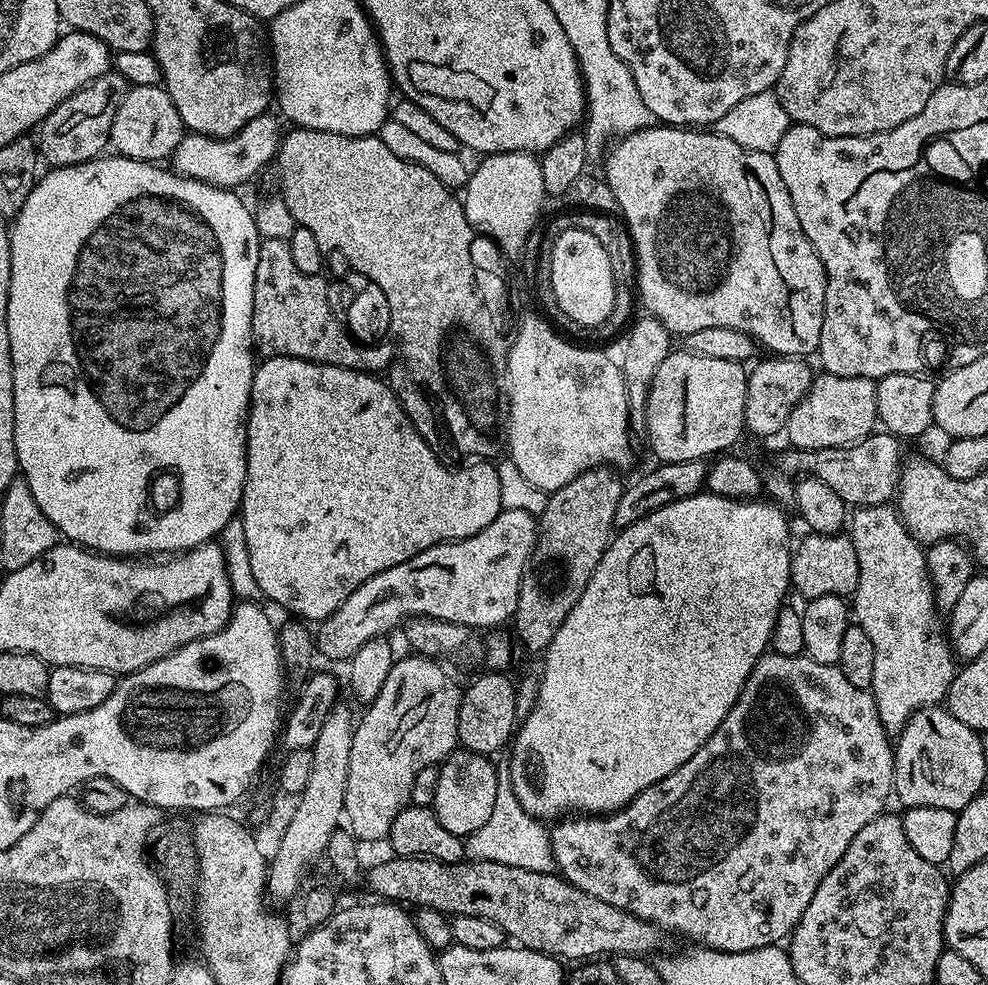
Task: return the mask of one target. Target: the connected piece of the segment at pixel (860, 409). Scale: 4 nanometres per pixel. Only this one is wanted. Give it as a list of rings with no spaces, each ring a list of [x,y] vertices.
[[[829,372],[817,375],[810,390],[794,406],[788,419],[786,437],[788,444],[802,450],[845,448],[871,436],[877,427],[878,398],[876,381],[870,378],[846,378]]]

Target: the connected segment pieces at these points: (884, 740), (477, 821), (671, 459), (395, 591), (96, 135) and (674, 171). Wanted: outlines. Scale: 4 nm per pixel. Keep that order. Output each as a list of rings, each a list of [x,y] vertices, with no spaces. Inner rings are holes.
[[[765,654],[754,666],[750,678],[746,678],[730,714],[722,718],[722,726],[714,730],[712,737],[698,749],[694,758],[682,762],[678,770],[635,796],[625,808],[604,815],[576,814],[553,823],[550,828],[552,853],[559,875],[578,886],[578,890],[594,894],[594,898],[602,898],[602,902],[610,902],[610,906],[618,906],[638,918],[649,920],[665,933],[681,932],[697,940],[697,945],[717,952],[758,950],[762,946],[780,944],[791,936],[826,874],[838,866],[842,854],[846,854],[846,848],[854,842],[854,834],[858,834],[866,822],[874,822],[874,818],[887,809],[884,807],[888,804],[888,796],[890,800],[894,792],[895,771],[894,744],[889,732],[882,726],[882,718],[878,718],[878,706],[871,691],[854,686],[854,682],[846,682],[846,674],[842,674],[837,665],[819,664],[803,654]]]
[[[457,750],[442,761],[439,770],[438,787],[430,807],[450,834],[466,838],[474,834],[478,826],[483,826],[494,811],[494,798],[498,794],[496,765],[489,757],[477,752]]]
[[[673,350],[658,366],[658,374],[650,382],[650,394],[646,398],[643,435],[657,457],[665,464],[704,460],[724,454],[740,435],[745,435],[744,415],[746,414],[746,386],[748,372],[745,365],[737,360],[725,362],[723,358],[706,358],[683,350]]]
[[[503,509],[486,530],[465,540],[435,544],[422,554],[374,574],[334,614],[319,621],[314,648],[328,660],[347,662],[370,638],[388,636],[414,616],[458,622],[477,630],[496,630],[516,615],[520,579],[536,545],[537,517],[524,510]]]
[[[114,70],[102,74],[102,78],[94,78],[82,90],[70,94],[66,102],[52,111],[38,125],[38,156],[52,168],[65,168],[81,164],[87,160],[95,160],[109,147],[110,126],[114,126],[114,114],[118,114],[118,106],[122,106],[122,98],[126,98],[129,90],[128,81]]]
[[[653,126],[619,137],[607,149],[602,163],[602,176],[618,198],[619,215],[632,235],[632,247],[636,250],[639,303],[641,300],[649,308],[645,309],[668,327],[669,333],[680,332],[679,335],[685,337],[694,334],[694,330],[706,330],[710,326],[728,326],[730,330],[750,334],[761,349],[768,351],[769,348],[769,353],[778,356],[808,358],[811,357],[811,352],[813,355],[819,349],[828,277],[824,275],[823,262],[818,258],[814,246],[806,238],[798,222],[798,214],[794,214],[794,202],[786,190],[786,182],[782,182],[782,174],[778,174],[773,153],[746,150],[738,146],[738,142],[721,136],[715,130],[693,130],[688,126]]]

